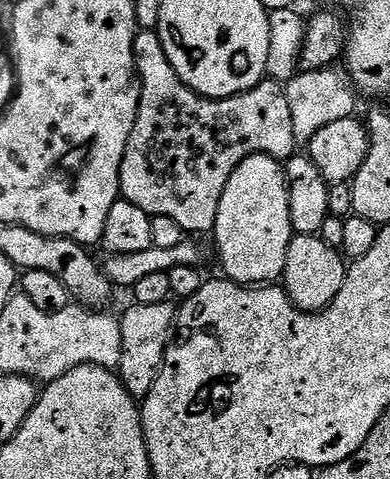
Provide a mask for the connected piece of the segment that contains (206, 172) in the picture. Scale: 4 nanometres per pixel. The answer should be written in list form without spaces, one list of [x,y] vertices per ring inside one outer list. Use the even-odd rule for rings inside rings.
[[[139,30],[134,37],[134,65],[138,87],[138,112],[128,145],[124,149],[124,161],[120,169],[121,198],[140,205],[151,217],[172,217],[184,233],[194,235],[213,232],[220,197],[228,185],[228,177],[249,155],[267,155],[285,161],[295,154],[291,110],[283,84],[263,81],[242,95],[227,99],[205,99],[198,95],[172,69],[168,53],[160,41],[157,30]]]

